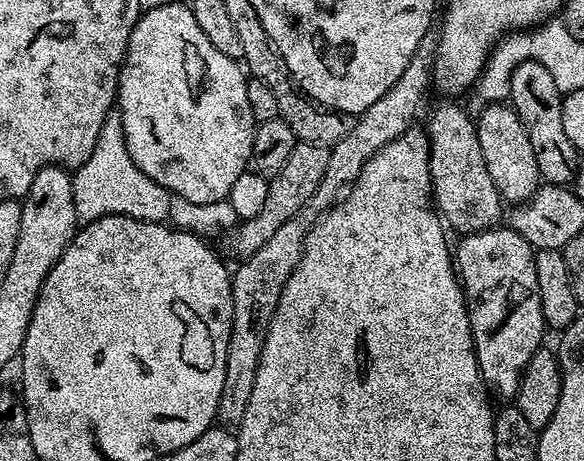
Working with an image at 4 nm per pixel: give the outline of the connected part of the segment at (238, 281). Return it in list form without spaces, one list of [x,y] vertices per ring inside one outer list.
[[[428,32],[421,40],[421,44],[417,44],[417,52],[413,52],[413,56],[409,60],[409,68],[405,68],[405,72],[401,72],[401,76],[397,76],[397,84],[393,84],[393,88],[389,88],[389,92],[385,92],[385,96],[381,96],[381,100],[377,100],[377,104],[369,104],[369,108],[363,114],[356,117],[353,128],[349,128],[349,132],[345,132],[345,136],[341,136],[341,140],[337,140],[334,146],[330,147],[331,159],[329,160],[329,168],[325,168],[325,176],[321,176],[321,184],[317,184],[315,195],[293,217],[285,220],[285,224],[281,224],[281,228],[277,228],[277,232],[273,232],[272,238],[265,240],[265,244],[261,244],[261,248],[257,248],[257,252],[253,252],[253,256],[242,259],[238,263],[239,267],[234,267],[231,275],[233,320],[231,321],[229,348],[225,356],[225,384],[221,387],[221,400],[217,404],[217,418],[224,427],[238,427],[241,416],[245,416],[245,408],[249,405],[249,395],[253,393],[253,384],[257,381],[257,364],[261,364],[261,348],[265,348],[265,336],[269,332],[269,324],[277,312],[277,304],[281,300],[281,292],[285,288],[285,284],[289,280],[293,268],[297,268],[297,264],[301,260],[307,234],[312,226],[339,201],[347,187],[357,180],[361,168],[368,160],[385,143],[392,142],[407,130],[412,129],[414,122],[411,121],[414,120],[415,113],[418,112],[419,105],[422,104],[423,97],[427,94],[427,86],[429,90],[433,82],[436,45],[436,35]]]

